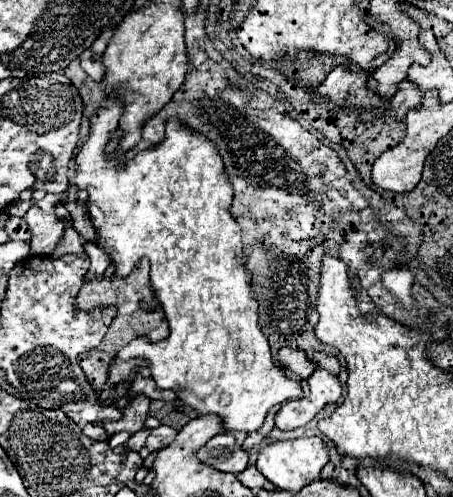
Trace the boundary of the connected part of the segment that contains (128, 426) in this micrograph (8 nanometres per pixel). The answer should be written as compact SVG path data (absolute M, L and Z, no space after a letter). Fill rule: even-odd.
M135 395L133 399L129 399L123 417L119 421L103 421L103 427L109 435L117 433L117 431L129 431L135 433L139 429L145 427L145 419L149 415L149 399L145 395Z

